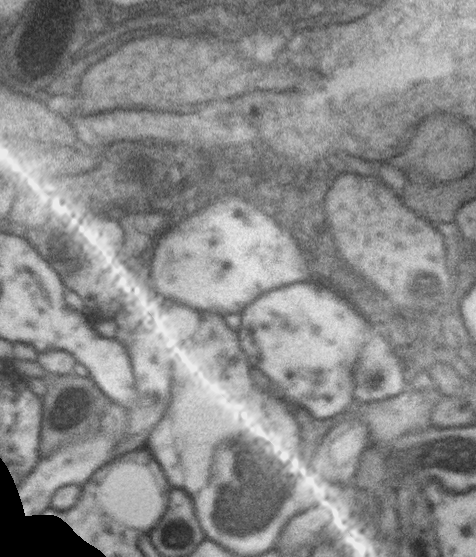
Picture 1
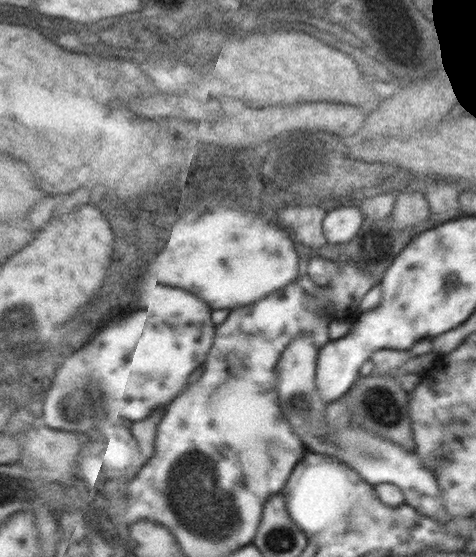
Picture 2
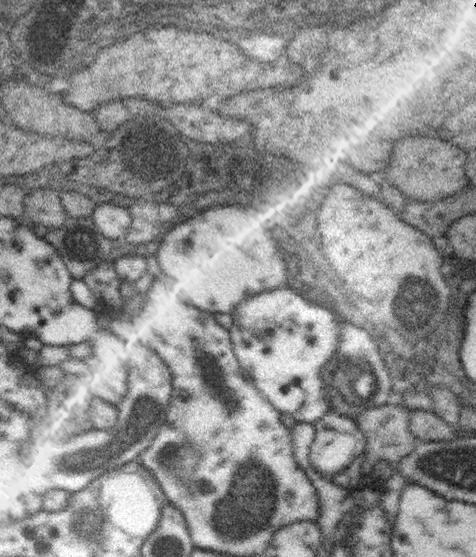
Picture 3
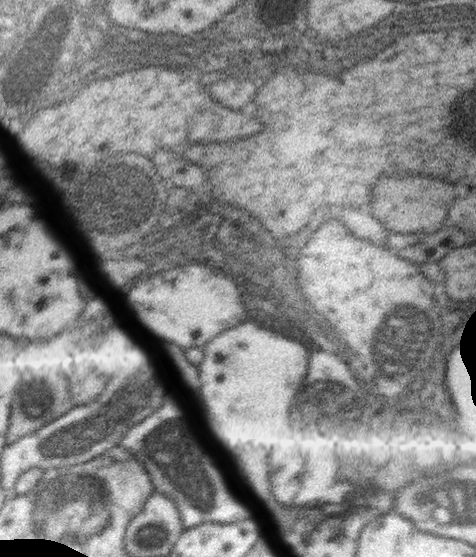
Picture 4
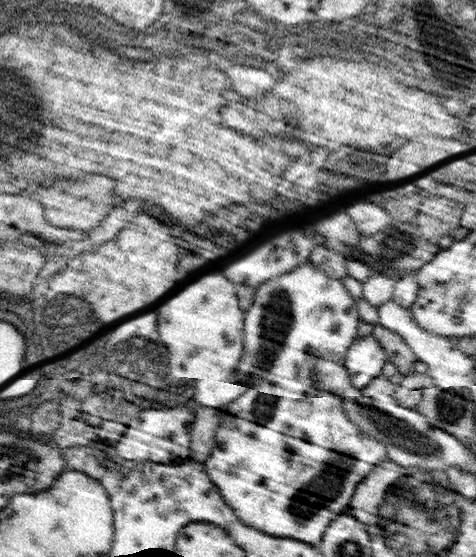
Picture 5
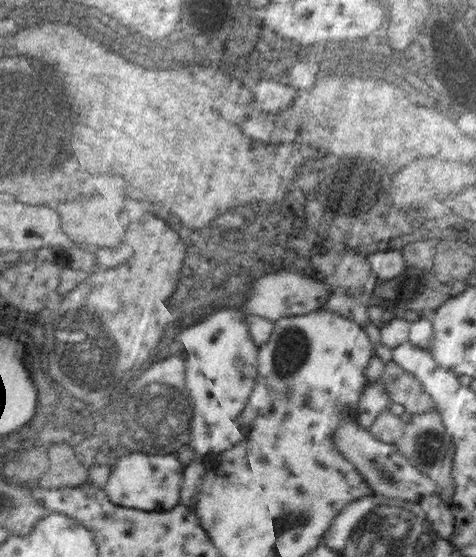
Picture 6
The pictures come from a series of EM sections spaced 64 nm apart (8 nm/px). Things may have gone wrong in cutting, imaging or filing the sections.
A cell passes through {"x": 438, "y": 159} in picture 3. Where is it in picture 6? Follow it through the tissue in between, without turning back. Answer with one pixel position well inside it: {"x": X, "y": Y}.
{"x": 97, "y": 222}

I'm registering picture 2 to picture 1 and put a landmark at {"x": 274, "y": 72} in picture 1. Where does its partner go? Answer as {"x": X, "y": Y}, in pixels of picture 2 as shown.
{"x": 153, "y": 98}

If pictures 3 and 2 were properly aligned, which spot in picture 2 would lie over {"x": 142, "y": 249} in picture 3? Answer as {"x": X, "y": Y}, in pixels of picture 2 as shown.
{"x": 312, "y": 254}

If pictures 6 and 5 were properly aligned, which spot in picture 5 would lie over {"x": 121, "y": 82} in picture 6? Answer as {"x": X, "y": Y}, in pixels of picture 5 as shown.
{"x": 107, "y": 82}

